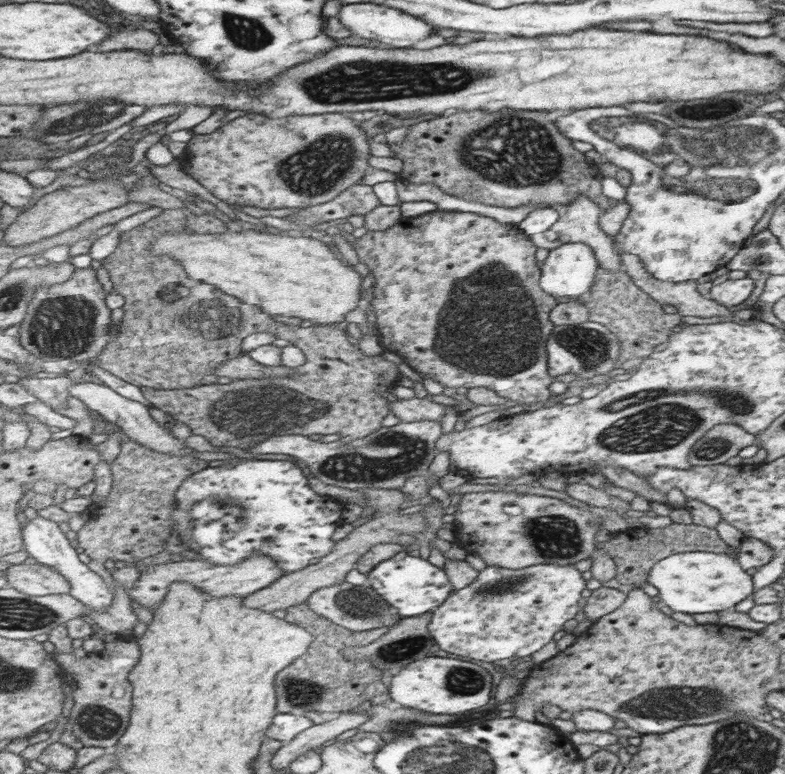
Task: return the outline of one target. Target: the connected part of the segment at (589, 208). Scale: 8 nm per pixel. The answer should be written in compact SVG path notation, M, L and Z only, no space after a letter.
M578 194L575 200L559 209L558 219L548 228L547 240L553 242L555 236L555 248L567 243L583 243L589 245L596 253L596 259L600 262L601 268L615 272L621 269L620 258L615 250L612 237L607 236L598 225L604 206L593 203L584 194Z

